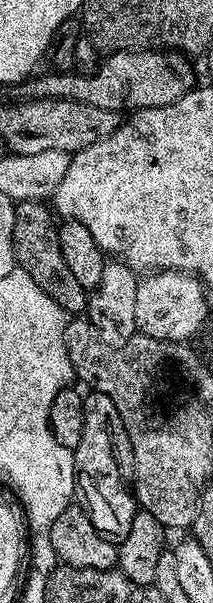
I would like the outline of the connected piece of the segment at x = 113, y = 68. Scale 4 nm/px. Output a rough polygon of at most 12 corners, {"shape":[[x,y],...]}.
{"shape":[[163,50],[113,52],[94,72],[22,85],[37,100],[116,114],[169,106],[193,81]]}

